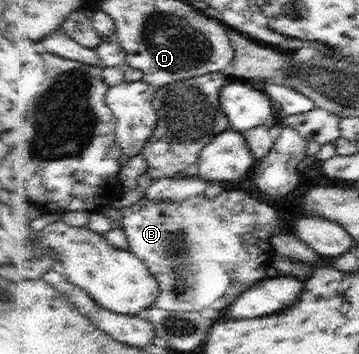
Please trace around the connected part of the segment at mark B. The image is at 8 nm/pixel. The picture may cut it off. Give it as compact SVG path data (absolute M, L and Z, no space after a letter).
M227 188L215 199L208 198L205 194L201 194L196 198L190 198L183 202L151 200L151 198L146 196L135 205L124 207L123 211L125 214L124 227L131 244L131 251L135 252L144 262L146 262L154 273L154 276L158 277L161 284L161 295L159 296L157 306L166 310L220 312L220 314L224 314L224 312L226 312L226 306L234 304L240 295L244 295L245 292L249 291L256 283L260 283L261 280L269 277L268 268L270 268L272 262L277 257L275 246L273 245L273 238L276 235L281 235L285 232L282 231L282 228L280 227L280 220L282 220L280 210L274 208L272 204L268 204L268 202L262 202L262 200L254 198L254 194L250 194L250 192L246 192L244 189Z

